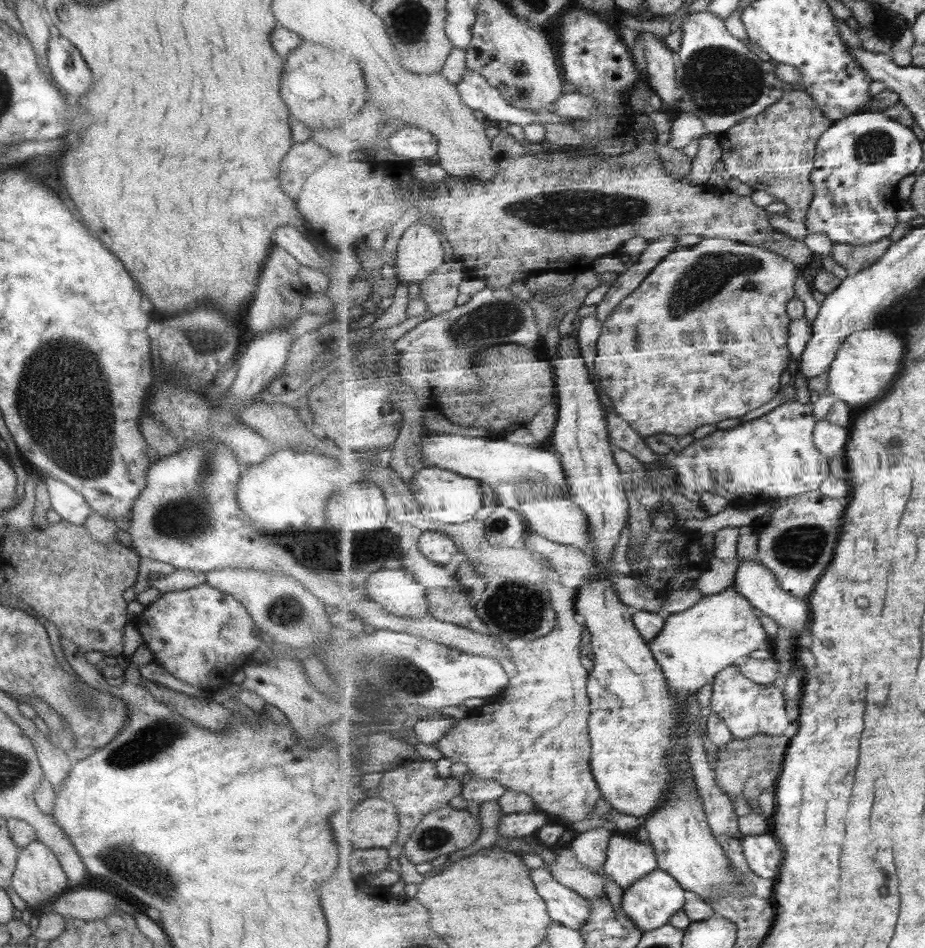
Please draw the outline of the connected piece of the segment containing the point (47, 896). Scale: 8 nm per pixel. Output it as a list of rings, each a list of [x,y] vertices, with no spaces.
[[[35,839],[25,845],[25,848],[18,850],[10,887],[26,903],[28,910],[40,913],[41,906],[55,900],[61,893],[67,890],[67,884],[65,873],[62,871],[57,857],[48,846]]]

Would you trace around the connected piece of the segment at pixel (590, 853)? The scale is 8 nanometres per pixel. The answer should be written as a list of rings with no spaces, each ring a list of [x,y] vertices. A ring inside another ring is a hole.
[[[592,823],[592,829],[580,833],[571,844],[576,859],[593,872],[599,872],[607,862],[610,840],[615,833]]]

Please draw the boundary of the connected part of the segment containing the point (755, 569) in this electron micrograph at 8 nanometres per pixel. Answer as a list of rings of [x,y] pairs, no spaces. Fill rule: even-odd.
[[[758,558],[738,559],[737,574],[735,574],[734,588],[739,589],[740,593],[761,612],[770,616],[787,630],[788,636],[797,636],[803,628],[809,628],[811,620],[810,603],[807,598],[793,597],[787,592],[777,580],[775,573],[767,568]]]

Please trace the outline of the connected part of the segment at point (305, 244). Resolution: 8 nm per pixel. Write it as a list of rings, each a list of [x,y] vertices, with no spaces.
[[[281,226],[281,228],[275,228],[275,232],[272,234],[272,245],[283,248],[300,265],[313,268],[326,276],[327,263],[315,253],[313,245],[303,235],[305,234],[291,226]]]

